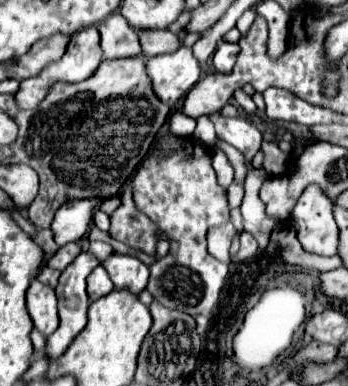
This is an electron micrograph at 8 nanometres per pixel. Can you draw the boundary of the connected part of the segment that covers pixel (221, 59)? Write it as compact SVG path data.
M219 42L217 50L215 50L215 54L213 54L213 66L217 68L217 72L223 72L223 74L231 72L237 54L239 54L239 46L237 46L237 44Z

